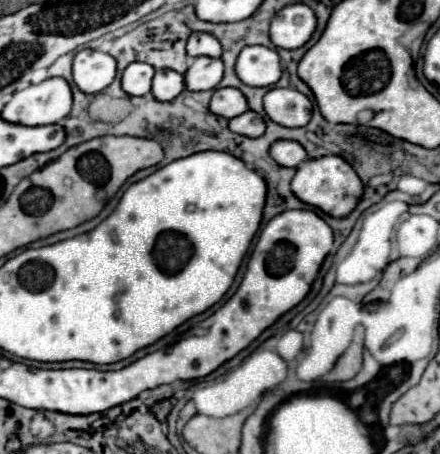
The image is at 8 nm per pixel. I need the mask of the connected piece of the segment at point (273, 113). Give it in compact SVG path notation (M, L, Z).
M271 89L265 99L265 113L271 121L283 125L283 127L303 127L311 119L313 103L299 93L297 89Z

